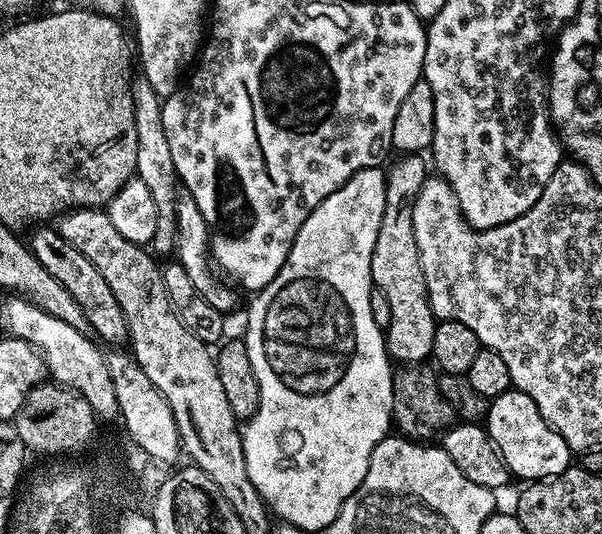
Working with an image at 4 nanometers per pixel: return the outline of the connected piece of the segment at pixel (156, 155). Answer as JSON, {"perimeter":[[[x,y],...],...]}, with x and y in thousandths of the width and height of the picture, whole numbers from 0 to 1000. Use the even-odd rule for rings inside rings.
{"perimeter":[[[231,137],[219,146],[218,176],[223,185],[223,230],[228,243],[228,313],[226,330],[231,330],[238,343],[248,350],[248,361],[254,369],[256,388],[261,395],[261,416],[256,425],[254,448],[249,464],[256,476],[267,479],[274,474],[286,476],[291,463],[292,440],[292,373],[297,363],[297,337],[291,330],[291,307],[287,305],[287,290],[282,288],[281,264],[274,255],[272,230],[267,225],[271,213],[269,187],[259,178],[252,167],[252,157]]]}

